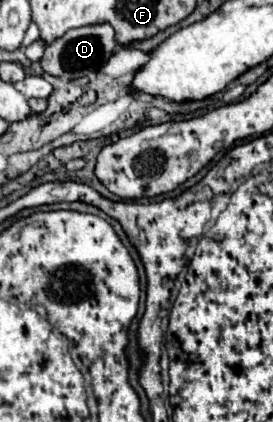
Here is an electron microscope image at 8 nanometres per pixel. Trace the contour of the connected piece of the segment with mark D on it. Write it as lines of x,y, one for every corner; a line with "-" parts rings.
96,24
96,26
84,26
84,28
74,28
68,30
62,38
54,40
40,64
46,74
62,78
62,80
76,80
82,76
88,76
90,72
96,72
116,50
116,40
114,40
114,30
108,24

